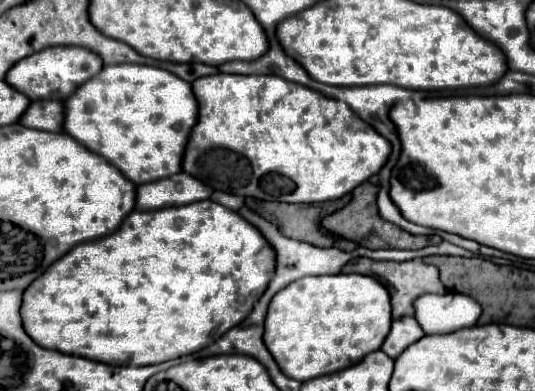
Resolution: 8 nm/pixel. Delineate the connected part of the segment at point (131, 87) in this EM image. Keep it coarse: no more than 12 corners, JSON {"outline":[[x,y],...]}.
{"outline":[[104,66],[64,132],[136,186],[182,170],[188,82]]}

